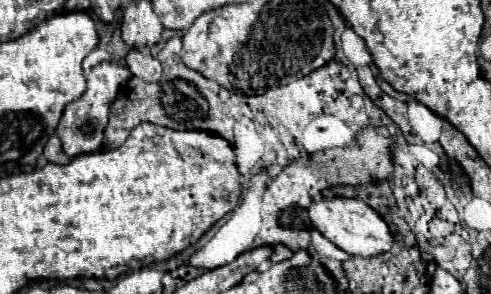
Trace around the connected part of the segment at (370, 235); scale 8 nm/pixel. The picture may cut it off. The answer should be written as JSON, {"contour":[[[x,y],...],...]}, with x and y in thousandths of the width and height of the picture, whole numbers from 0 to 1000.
{"contour":[[[656,670],[635,684],[623,704],[623,745],[631,759],[631,779],[648,786],[664,820],[672,820],[684,847],[701,854],[705,867],[721,874],[766,874],[778,854],[794,854],[802,833],[802,813],[790,786],[790,765],[733,677],[709,677],[709,670]]]}

